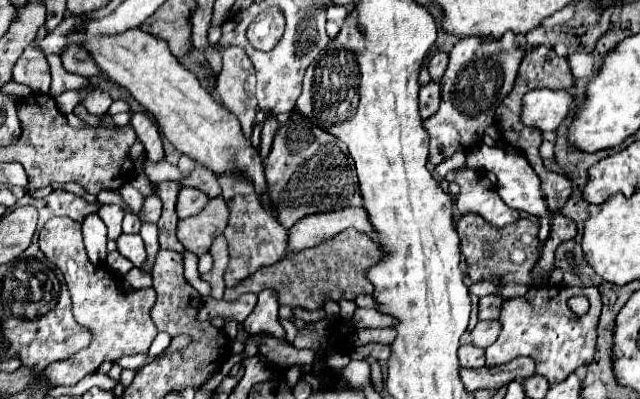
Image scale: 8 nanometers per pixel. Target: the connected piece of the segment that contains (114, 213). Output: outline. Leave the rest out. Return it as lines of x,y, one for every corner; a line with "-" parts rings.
99,205
99,217
105,221
109,229
109,239
117,239
121,235
121,221
125,217
125,211
119,205

